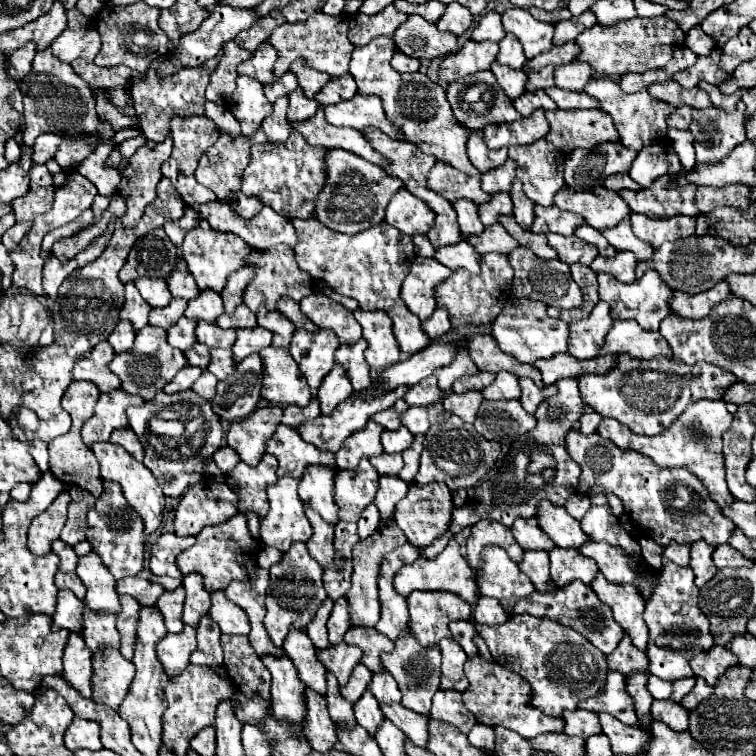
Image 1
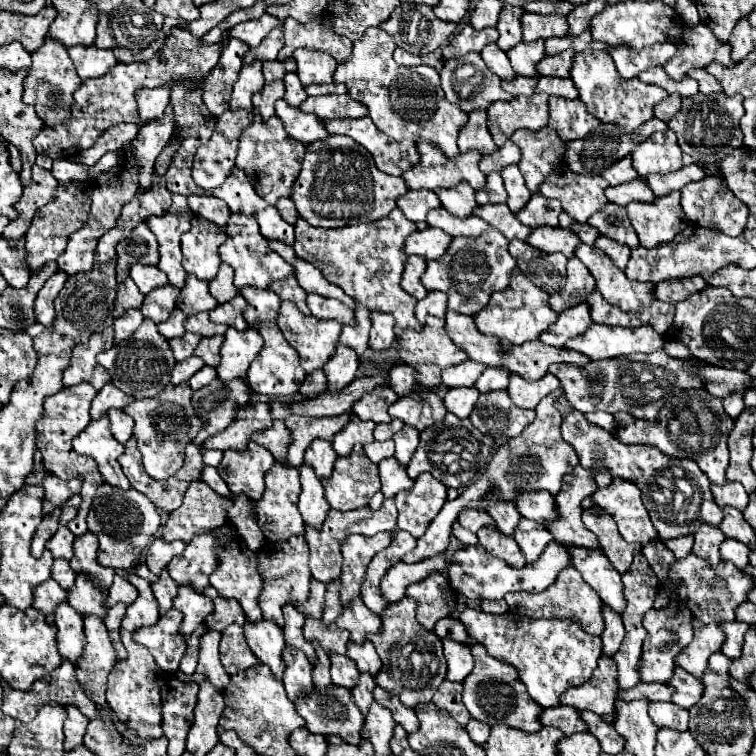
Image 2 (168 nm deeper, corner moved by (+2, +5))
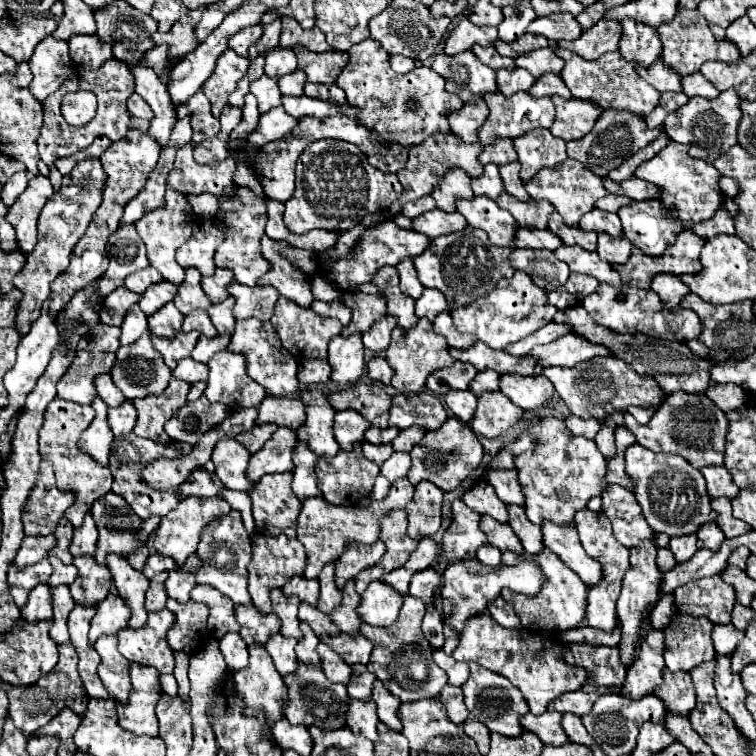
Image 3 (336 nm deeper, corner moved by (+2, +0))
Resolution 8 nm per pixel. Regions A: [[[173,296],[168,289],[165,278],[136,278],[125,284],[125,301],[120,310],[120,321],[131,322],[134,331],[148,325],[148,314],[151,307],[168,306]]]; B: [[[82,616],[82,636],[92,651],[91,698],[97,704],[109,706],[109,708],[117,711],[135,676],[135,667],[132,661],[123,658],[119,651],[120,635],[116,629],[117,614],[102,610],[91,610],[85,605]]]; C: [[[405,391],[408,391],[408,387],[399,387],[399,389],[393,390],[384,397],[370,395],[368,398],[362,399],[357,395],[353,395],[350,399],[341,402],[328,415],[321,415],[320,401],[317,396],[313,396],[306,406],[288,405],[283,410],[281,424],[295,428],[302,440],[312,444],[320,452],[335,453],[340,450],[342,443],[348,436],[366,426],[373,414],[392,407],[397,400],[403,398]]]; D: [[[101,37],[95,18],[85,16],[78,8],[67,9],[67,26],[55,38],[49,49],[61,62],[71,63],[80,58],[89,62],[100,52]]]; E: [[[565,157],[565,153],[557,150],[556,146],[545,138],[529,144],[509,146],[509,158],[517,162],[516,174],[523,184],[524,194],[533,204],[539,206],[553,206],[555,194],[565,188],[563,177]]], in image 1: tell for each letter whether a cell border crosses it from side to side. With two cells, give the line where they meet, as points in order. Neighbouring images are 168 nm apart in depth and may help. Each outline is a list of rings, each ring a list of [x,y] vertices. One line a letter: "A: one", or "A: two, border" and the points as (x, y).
A: two, border (134, 281), (133, 283), (141, 297), (151, 306)
B: two, border (118, 649), (107, 644), (100, 644), (92, 653)
C: two, border (320, 415), (302, 421), (295, 429)
D: one
E: one

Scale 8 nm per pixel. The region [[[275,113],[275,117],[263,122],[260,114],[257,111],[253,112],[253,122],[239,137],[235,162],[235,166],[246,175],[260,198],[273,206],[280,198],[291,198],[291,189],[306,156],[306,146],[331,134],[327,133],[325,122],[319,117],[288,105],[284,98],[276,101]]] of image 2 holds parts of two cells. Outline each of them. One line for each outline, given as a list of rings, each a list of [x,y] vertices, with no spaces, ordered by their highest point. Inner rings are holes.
[[[284,98],[276,101],[275,113],[284,124],[288,135],[306,146],[331,134],[327,133],[325,122],[319,117],[302,112],[300,108],[293,107],[293,105],[288,105]]]
[[[257,111],[248,129],[239,137],[235,166],[241,169],[263,201],[275,206],[280,198],[291,198],[291,189],[300,174],[306,156],[306,145],[291,138],[278,116],[263,122]]]

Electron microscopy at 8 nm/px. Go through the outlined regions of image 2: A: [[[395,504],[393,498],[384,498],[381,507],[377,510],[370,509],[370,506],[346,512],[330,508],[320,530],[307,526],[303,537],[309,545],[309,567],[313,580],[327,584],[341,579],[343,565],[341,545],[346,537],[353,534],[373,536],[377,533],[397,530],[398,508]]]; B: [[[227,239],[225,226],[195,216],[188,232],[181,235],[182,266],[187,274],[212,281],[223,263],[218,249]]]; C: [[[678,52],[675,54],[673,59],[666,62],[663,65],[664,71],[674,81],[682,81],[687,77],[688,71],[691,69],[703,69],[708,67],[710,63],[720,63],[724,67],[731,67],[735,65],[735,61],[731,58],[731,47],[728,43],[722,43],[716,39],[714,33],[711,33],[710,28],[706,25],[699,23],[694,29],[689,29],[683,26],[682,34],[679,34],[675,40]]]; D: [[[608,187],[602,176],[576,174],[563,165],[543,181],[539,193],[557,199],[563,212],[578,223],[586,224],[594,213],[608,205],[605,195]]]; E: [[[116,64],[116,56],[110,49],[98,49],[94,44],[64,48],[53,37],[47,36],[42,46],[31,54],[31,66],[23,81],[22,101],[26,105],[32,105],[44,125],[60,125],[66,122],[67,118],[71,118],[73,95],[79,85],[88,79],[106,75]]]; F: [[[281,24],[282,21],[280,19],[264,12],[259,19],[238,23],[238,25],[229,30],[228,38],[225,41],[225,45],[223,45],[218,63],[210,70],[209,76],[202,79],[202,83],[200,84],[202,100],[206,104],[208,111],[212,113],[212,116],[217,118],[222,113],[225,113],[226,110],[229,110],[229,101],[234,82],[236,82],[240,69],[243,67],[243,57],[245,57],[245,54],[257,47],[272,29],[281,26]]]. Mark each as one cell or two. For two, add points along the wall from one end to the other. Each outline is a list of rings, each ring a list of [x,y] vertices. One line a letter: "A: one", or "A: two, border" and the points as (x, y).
A: one
B: one
C: one
D: one
E: two, border (67, 48), (67, 55), (73, 62), (77, 76), (82, 81)
F: two, border (228, 37), (231, 36), (237, 40), (242, 40), (251, 49)

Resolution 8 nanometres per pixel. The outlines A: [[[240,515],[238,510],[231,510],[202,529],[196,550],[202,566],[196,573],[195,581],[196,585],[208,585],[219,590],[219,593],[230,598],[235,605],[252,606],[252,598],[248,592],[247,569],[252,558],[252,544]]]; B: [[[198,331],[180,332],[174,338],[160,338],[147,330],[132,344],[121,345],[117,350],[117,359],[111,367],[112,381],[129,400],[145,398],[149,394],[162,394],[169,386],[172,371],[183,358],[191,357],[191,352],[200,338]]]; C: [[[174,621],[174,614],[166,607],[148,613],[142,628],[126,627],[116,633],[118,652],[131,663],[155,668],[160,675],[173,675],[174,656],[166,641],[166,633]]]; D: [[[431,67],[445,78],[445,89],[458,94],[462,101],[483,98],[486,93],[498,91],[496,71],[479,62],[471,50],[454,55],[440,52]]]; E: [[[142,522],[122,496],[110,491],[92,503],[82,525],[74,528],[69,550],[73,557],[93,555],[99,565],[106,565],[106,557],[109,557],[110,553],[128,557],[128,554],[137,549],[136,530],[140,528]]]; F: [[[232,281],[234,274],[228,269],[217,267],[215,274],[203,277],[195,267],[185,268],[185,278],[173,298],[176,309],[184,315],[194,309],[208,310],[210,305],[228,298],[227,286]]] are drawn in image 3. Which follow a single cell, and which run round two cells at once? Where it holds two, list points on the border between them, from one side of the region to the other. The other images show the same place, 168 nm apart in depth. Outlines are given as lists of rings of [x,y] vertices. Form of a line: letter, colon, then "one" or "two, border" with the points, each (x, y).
A: one
B: two, border (151, 333), (149, 335), (151, 345), (171, 371)
C: one
D: one
E: two, border (90, 510), (97, 532), (93, 555)
F: two, border (203, 277), (200, 280), (201, 289), (212, 303)

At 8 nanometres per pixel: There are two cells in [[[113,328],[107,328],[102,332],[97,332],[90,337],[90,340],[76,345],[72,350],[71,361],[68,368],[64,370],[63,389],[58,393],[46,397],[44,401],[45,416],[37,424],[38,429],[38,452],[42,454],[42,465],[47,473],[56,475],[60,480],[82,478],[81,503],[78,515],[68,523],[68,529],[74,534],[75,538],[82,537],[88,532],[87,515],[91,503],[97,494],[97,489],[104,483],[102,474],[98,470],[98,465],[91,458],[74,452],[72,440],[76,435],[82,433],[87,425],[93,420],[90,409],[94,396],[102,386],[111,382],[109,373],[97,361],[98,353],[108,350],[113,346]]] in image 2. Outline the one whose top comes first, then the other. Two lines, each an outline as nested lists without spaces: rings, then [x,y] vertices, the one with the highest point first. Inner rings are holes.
[[[107,328],[93,334],[89,341],[74,347],[70,364],[63,374],[65,386],[86,382],[98,392],[102,386],[111,382],[109,373],[98,363],[97,355],[113,346],[113,335],[113,328]]]
[[[83,382],[74,386],[64,386],[58,393],[46,397],[44,401],[45,416],[37,424],[38,429],[38,452],[42,454],[42,465],[47,473],[56,475],[60,480],[82,478],[81,503],[78,515],[68,523],[68,529],[74,534],[75,538],[82,537],[88,532],[87,515],[91,503],[97,494],[97,489],[104,483],[102,474],[98,470],[98,465],[91,458],[74,452],[72,440],[76,435],[82,433],[87,425],[93,420],[90,409],[94,396],[97,395],[96,389],[92,385]]]

